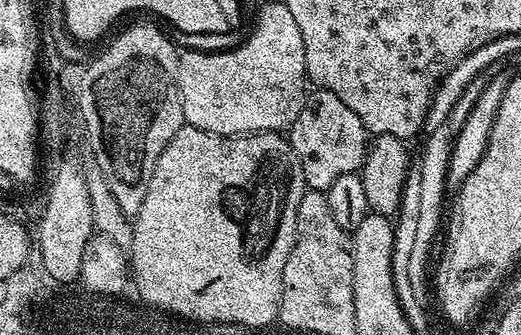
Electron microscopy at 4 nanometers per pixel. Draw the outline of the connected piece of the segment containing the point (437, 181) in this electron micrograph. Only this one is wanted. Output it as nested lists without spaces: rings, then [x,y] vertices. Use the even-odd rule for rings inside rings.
[[[472,81],[462,89],[450,114],[446,116],[446,122],[452,122],[448,130],[436,130],[427,135],[428,143],[424,146],[424,155],[419,159],[422,164],[422,188],[418,207],[418,229],[414,235],[414,249],[410,251],[410,268],[402,271],[403,277],[410,280],[410,289],[415,291],[415,297],[421,295],[422,290],[430,286],[430,266],[428,270],[428,253],[432,250],[432,241],[440,230],[440,213],[444,210],[444,194],[446,195],[446,183],[448,180],[448,161],[452,158],[452,145],[448,138],[456,138],[460,135],[460,125],[470,116],[470,108],[474,108],[476,95],[479,93],[479,83]]]

